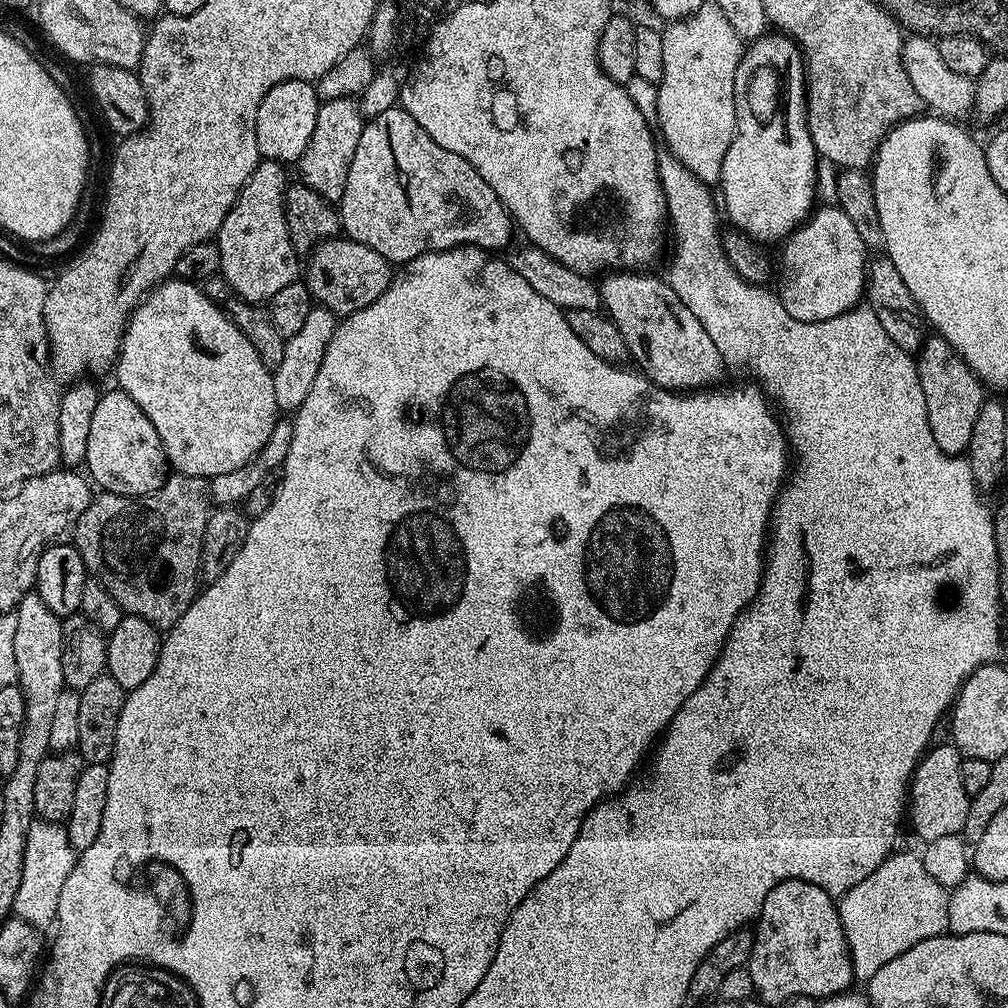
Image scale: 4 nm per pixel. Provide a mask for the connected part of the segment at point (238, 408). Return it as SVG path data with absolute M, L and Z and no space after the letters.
M169 278L164 283L156 285L151 293L144 297L141 304L136 307L136 311L128 319L124 340L120 343L120 355L116 357L114 365L115 372L116 380L120 383L117 385L126 394L130 394L130 398L134 398L134 402L138 402L138 406L142 406L142 414L146 414L146 418L150 418L150 422L154 422L154 430L158 430L158 438L162 442L169 465L182 476L211 478L246 466L246 462L253 460L258 454L258 450L262 450L262 446L266 446L278 419L278 409L274 402L272 372L262 362L258 350L254 350L250 338L246 338L246 334L242 334L242 330L238 330L238 326L234 326L234 322L223 307L214 303L205 294L199 283L191 280Z

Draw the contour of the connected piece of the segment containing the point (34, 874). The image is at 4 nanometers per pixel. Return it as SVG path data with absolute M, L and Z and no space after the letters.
M39 818L33 820L30 826L30 834L26 834L26 854L22 862L22 882L18 882L18 894L14 894L12 912L15 919L41 930L51 929L55 925L56 915L58 914L58 898L62 898L62 886L66 883L66 878L70 878L70 870L74 870L77 855L77 852L70 846L68 829L64 824L46 822Z

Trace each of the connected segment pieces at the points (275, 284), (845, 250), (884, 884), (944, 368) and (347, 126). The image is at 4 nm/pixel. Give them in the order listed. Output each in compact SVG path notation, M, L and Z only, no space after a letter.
M261 159L214 237L222 254L220 275L230 282L239 299L252 304L263 305L272 300L278 290L297 283L296 275L302 272L302 260L292 244L284 217L284 189L290 183L284 168L283 163Z
M820 206L809 215L808 219L783 241L784 253L778 260L778 276L780 272L780 288L778 295L782 306L786 306L786 314L790 318L798 318L802 322L822 322L826 318L834 318L838 314L846 314L861 303L866 292L866 249L862 242L862 234L854 227L854 222L846 218L846 214L838 206Z
M893 851L867 878L862 878L845 896L839 897L840 921L846 934L848 953L852 959L852 975L857 981L866 982L886 962L898 958L898 954L906 954L910 946L918 946L918 942L926 942L926 938L938 938L945 935L948 929L949 889L944 888L926 872L921 857L915 852Z
M929 335L915 361L918 378L922 382L922 394L926 398L926 414L930 422L930 434L934 434L934 442L938 442L941 450L951 456L967 453L978 410L986 399L985 385L973 374L970 366L966 366L954 346L950 346L950 342L946 342L941 336Z
M336 98L321 103L318 122L314 122L314 134L310 134L310 142L298 161L299 179L307 188L333 202L342 198L350 174L350 162L354 162L354 150L358 150L358 138L362 138L365 123L366 117L353 98Z

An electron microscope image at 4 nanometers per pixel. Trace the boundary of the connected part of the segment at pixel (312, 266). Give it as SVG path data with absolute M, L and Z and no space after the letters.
M333 238L325 240L307 257L306 276L307 272L306 283L313 301L343 318L378 299L390 286L394 268L390 261L378 254L378 250L370 250L370 246L362 246L347 238Z

